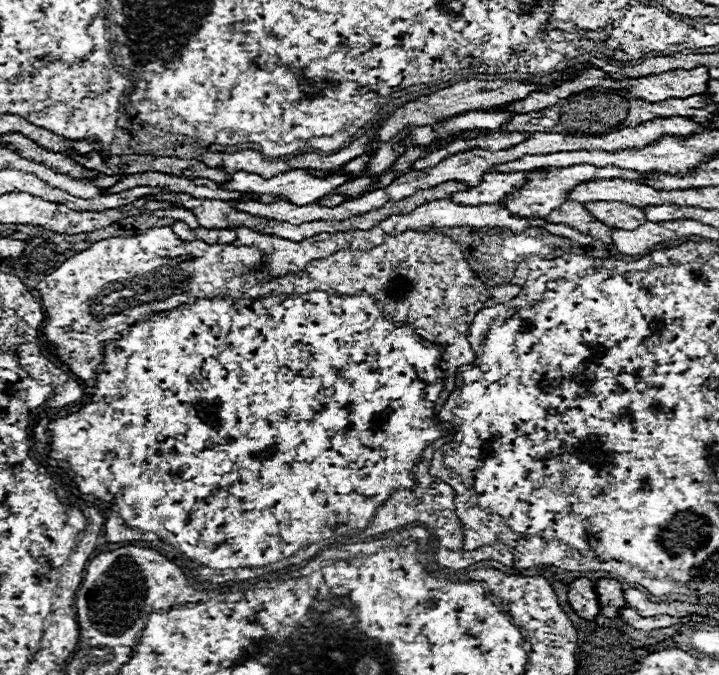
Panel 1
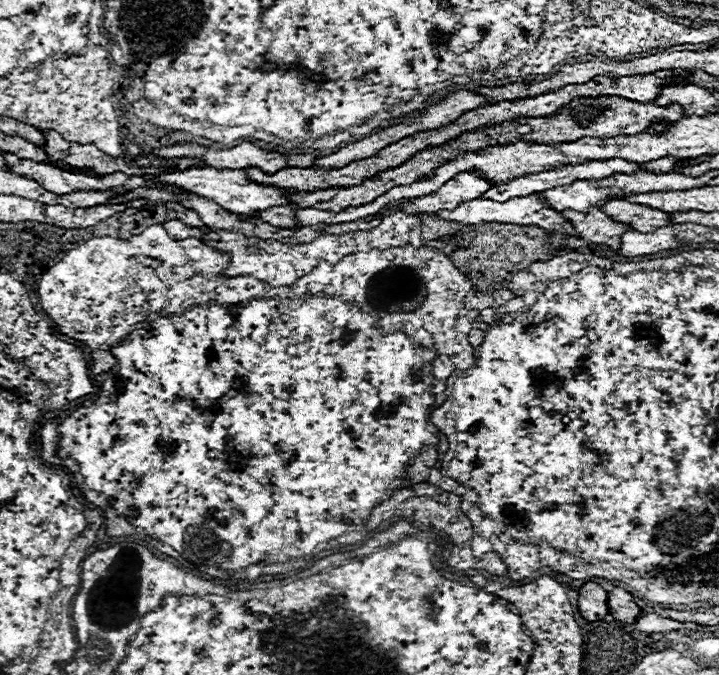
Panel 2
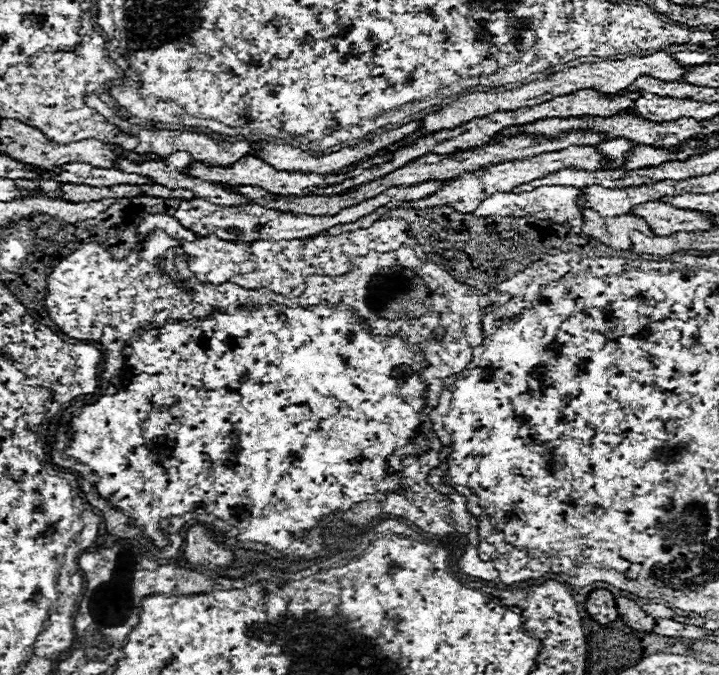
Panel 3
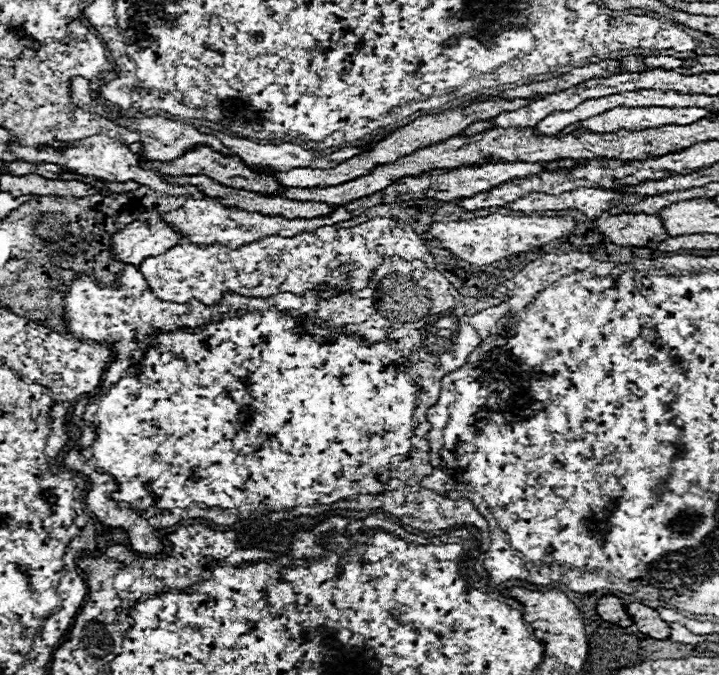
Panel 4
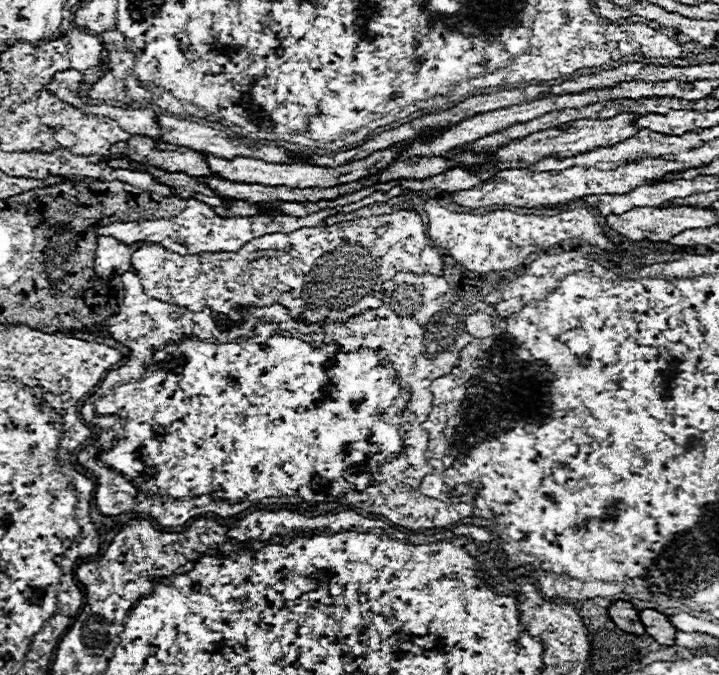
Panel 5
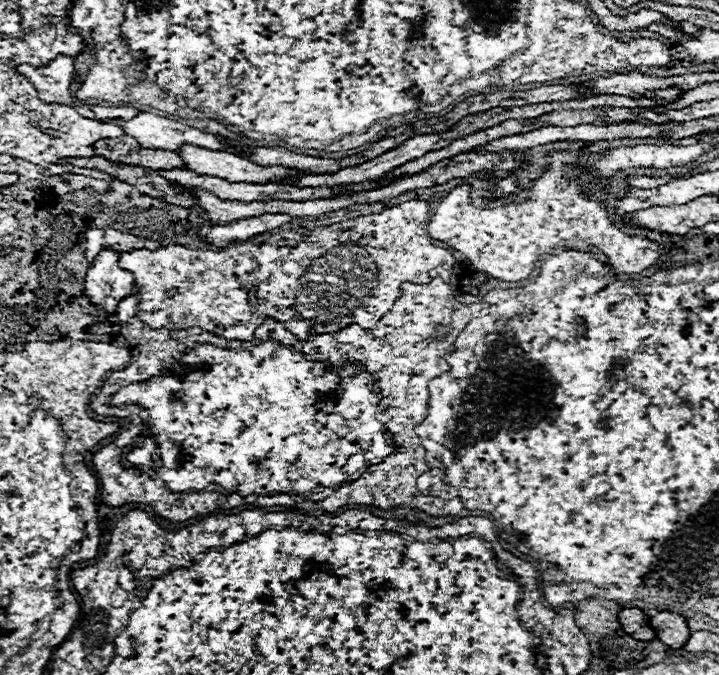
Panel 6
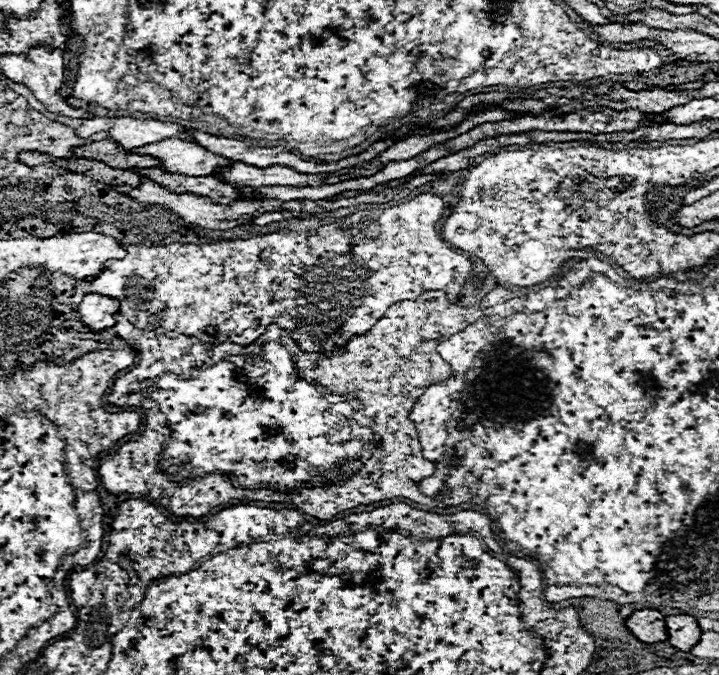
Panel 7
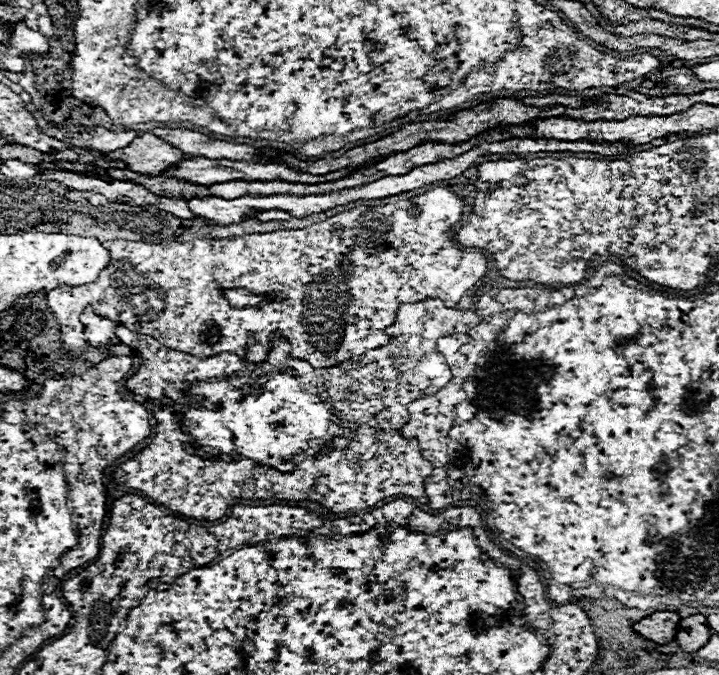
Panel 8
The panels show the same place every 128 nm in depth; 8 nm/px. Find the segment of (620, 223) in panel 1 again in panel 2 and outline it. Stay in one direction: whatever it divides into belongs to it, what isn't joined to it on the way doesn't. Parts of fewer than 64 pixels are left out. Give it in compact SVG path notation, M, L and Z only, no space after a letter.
M612 200L602 212L606 212L612 220L630 224L632 230L638 232L656 232L658 228L672 224L668 212L646 208L644 204L632 204L626 200Z

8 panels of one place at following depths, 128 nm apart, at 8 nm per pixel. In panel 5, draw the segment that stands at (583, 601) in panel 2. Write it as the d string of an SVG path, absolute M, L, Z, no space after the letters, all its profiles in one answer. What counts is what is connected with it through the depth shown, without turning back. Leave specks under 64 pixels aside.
M624 600L614 602L614 604L610 606L608 614L610 614L612 622L614 622L620 630L624 630L624 632L628 632L628 634L642 636L642 634L646 632L644 626L642 626L642 622L640 622L638 610L636 610L630 602L624 602Z

